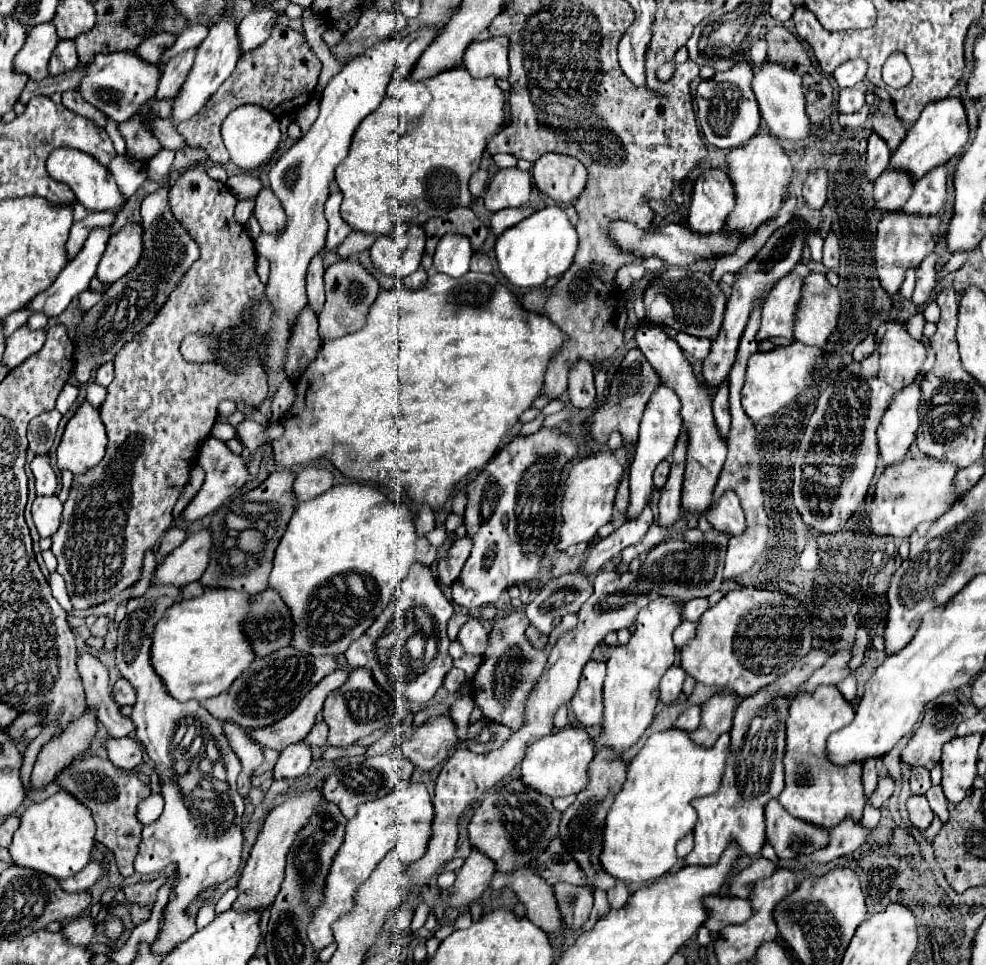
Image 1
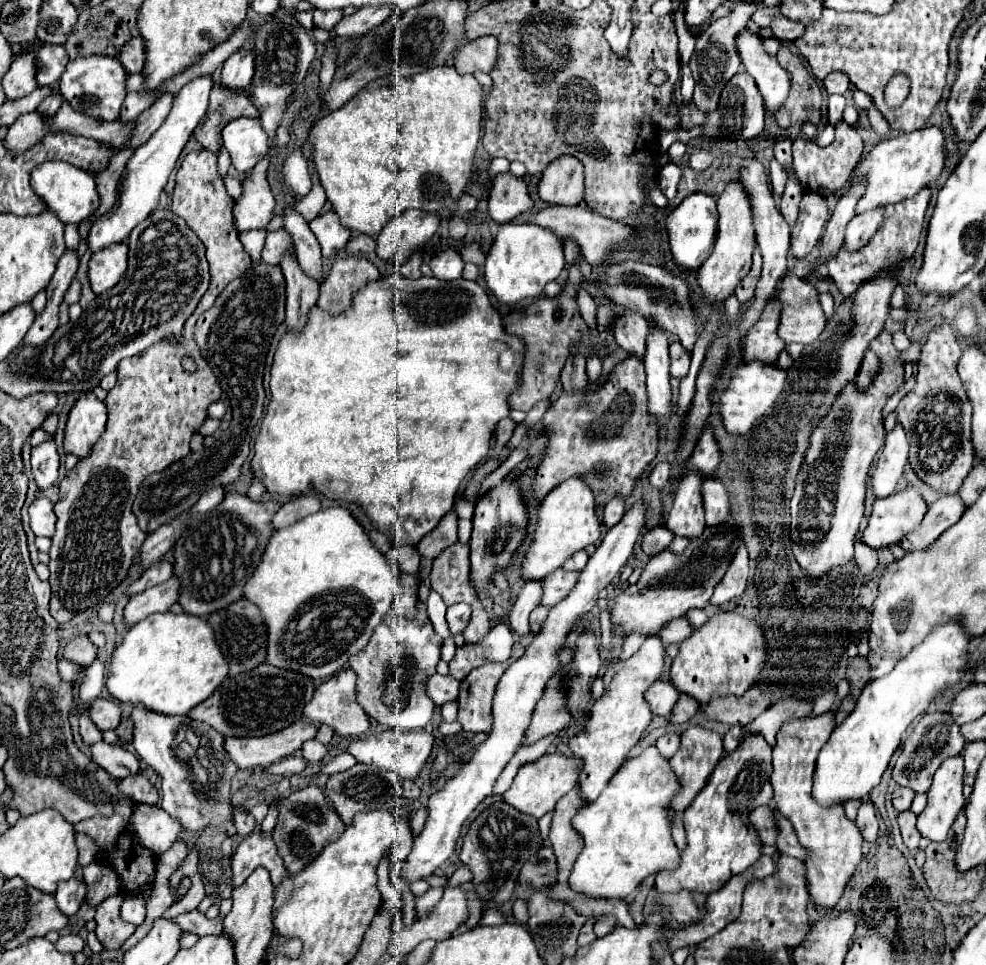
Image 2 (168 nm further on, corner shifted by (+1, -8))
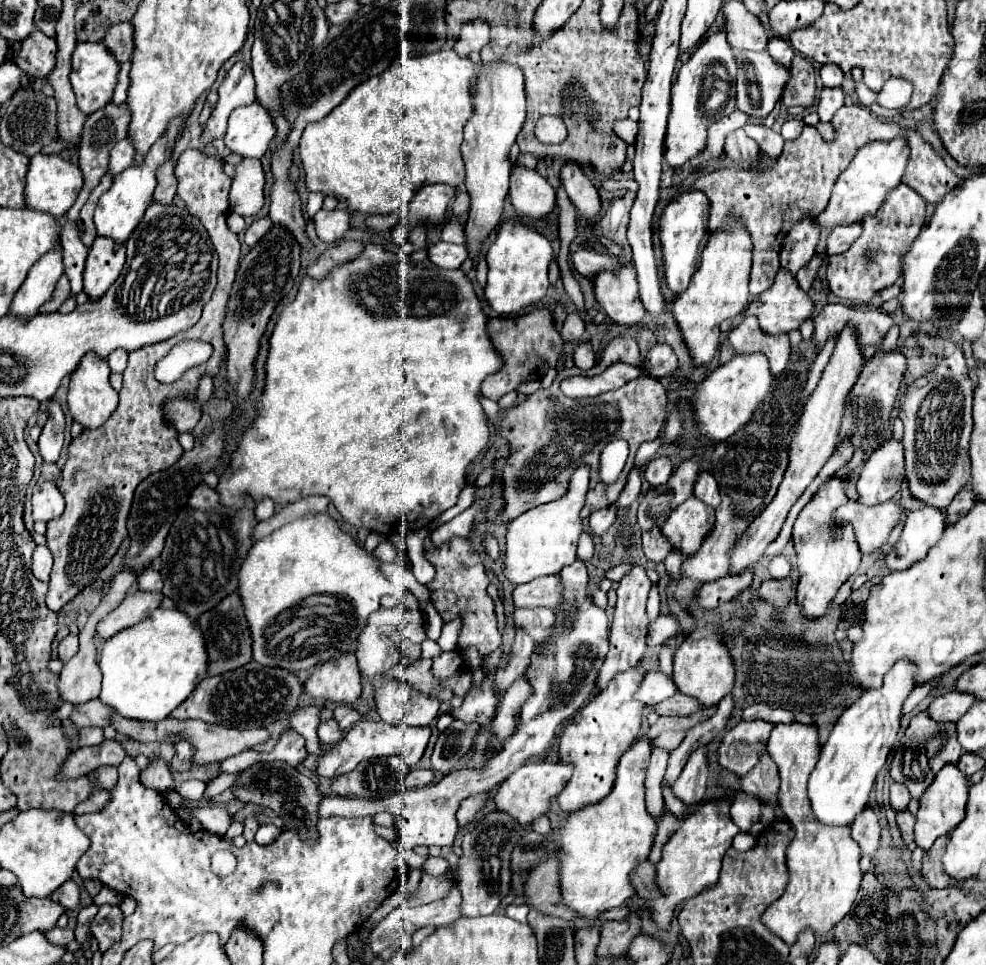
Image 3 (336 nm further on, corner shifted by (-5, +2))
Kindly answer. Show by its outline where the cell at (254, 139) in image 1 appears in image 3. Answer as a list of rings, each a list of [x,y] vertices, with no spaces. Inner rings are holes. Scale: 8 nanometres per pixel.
[[[263,105],[237,107],[229,115],[229,125],[225,133],[225,145],[241,157],[261,159],[269,149],[277,129],[269,111]]]

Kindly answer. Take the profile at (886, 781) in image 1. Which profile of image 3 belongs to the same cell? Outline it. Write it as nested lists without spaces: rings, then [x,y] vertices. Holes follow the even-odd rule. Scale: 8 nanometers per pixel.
[[[871,807],[863,809],[863,813],[851,825],[851,837],[859,843],[861,855],[873,855],[877,851],[879,833],[881,833],[881,827],[877,821],[875,809]]]

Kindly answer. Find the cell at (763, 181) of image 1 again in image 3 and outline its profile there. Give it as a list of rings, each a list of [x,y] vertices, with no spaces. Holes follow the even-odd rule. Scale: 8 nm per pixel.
[[[731,221],[731,229],[725,229],[709,239],[701,255],[701,265],[691,277],[687,291],[675,297],[671,313],[695,367],[709,365],[711,359],[715,357],[721,335],[719,323],[723,319],[737,317],[747,307],[749,269],[751,269],[751,239],[737,221]]]

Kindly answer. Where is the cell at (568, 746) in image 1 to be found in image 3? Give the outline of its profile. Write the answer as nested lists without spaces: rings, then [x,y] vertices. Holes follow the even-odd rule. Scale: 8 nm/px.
[[[527,761],[521,765],[515,773],[511,773],[497,789],[493,801],[497,805],[497,811],[511,815],[521,827],[531,825],[537,817],[545,815],[549,811],[549,803],[553,797],[557,797],[559,789],[569,781],[573,773],[573,765],[563,765],[559,761],[549,763],[549,761]]]

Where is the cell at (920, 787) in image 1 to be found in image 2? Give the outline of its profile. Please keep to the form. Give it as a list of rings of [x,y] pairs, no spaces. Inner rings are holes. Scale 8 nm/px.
[[[897,787],[895,793],[893,793],[893,805],[895,805],[895,809],[897,809],[897,811],[909,809],[913,797],[915,797],[915,793],[913,793],[909,787]]]

